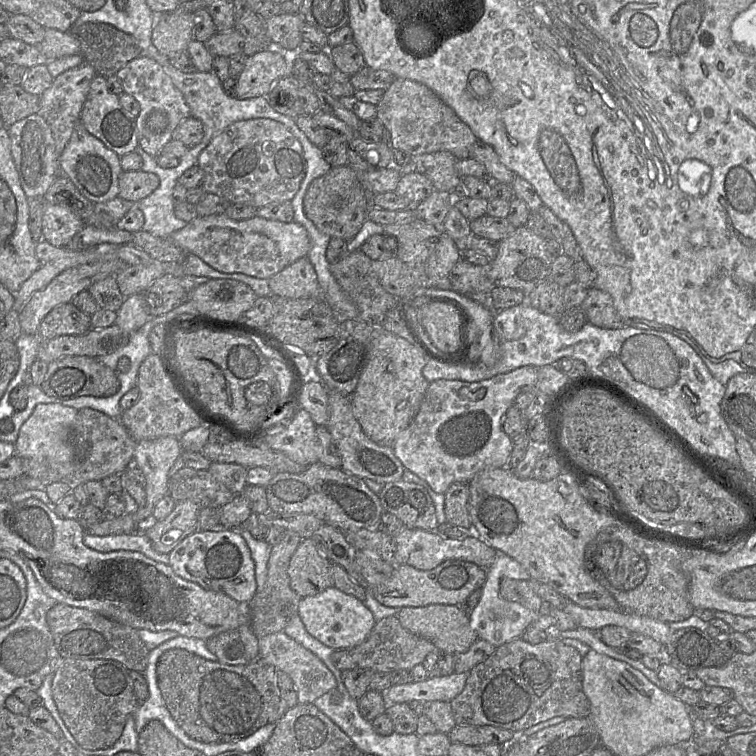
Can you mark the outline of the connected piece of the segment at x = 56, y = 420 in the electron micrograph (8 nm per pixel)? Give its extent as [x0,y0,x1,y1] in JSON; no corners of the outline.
[15,404,78,475]

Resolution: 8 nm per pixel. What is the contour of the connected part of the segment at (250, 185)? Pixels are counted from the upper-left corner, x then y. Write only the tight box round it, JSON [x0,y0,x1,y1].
[197,118,306,208]

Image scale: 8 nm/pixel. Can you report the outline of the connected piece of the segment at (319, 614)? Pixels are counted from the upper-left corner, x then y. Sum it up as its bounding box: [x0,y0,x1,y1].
[298,586,376,650]

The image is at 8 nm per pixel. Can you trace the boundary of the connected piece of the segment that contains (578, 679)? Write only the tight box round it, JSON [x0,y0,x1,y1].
[450,637,590,736]

